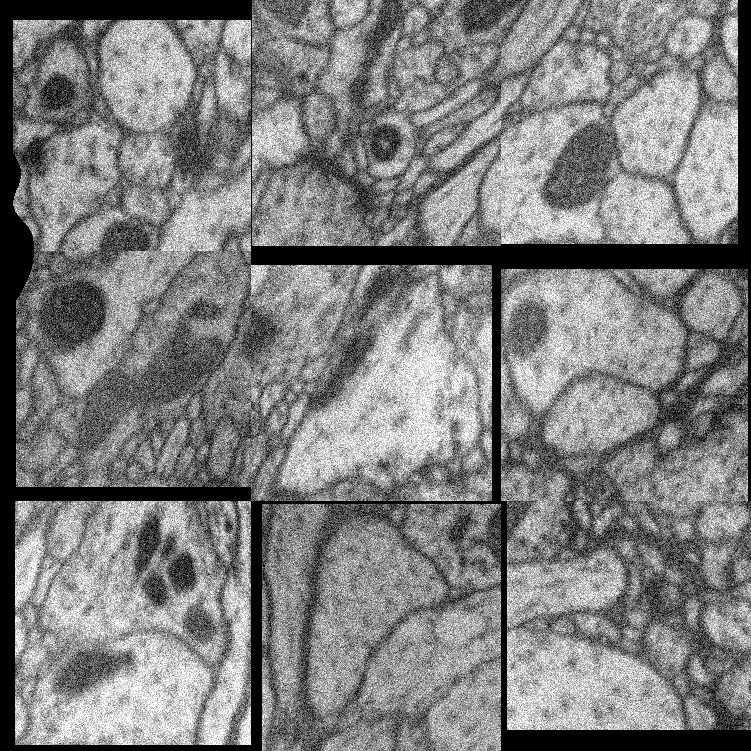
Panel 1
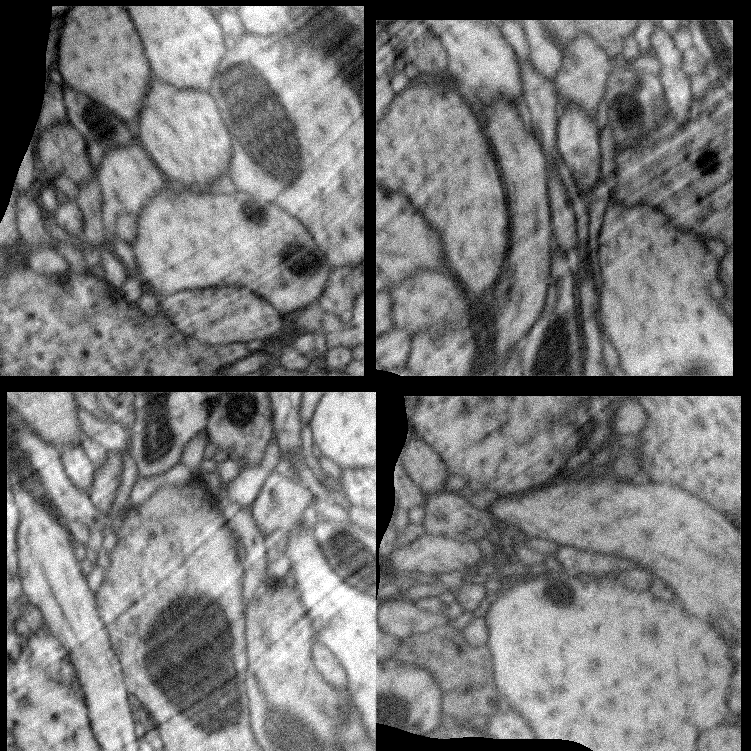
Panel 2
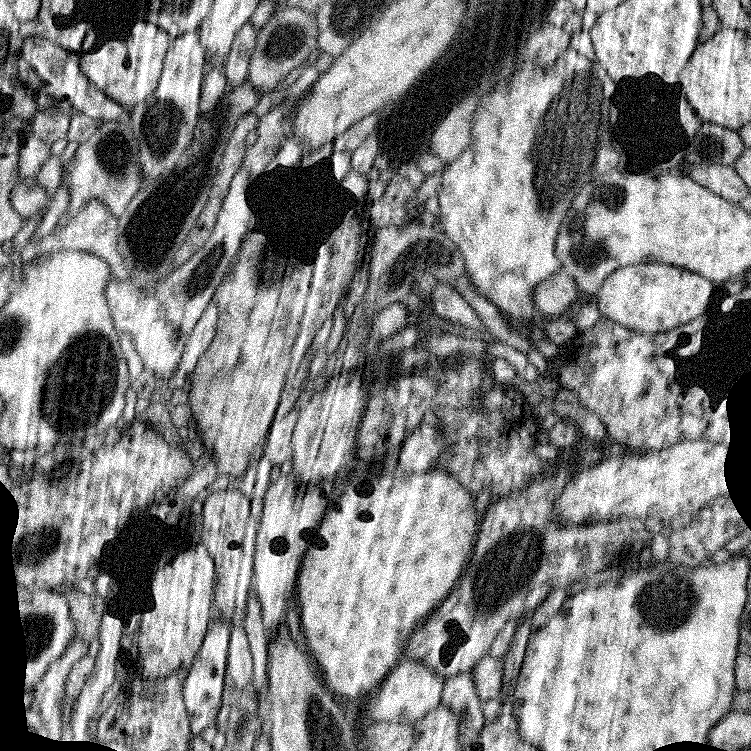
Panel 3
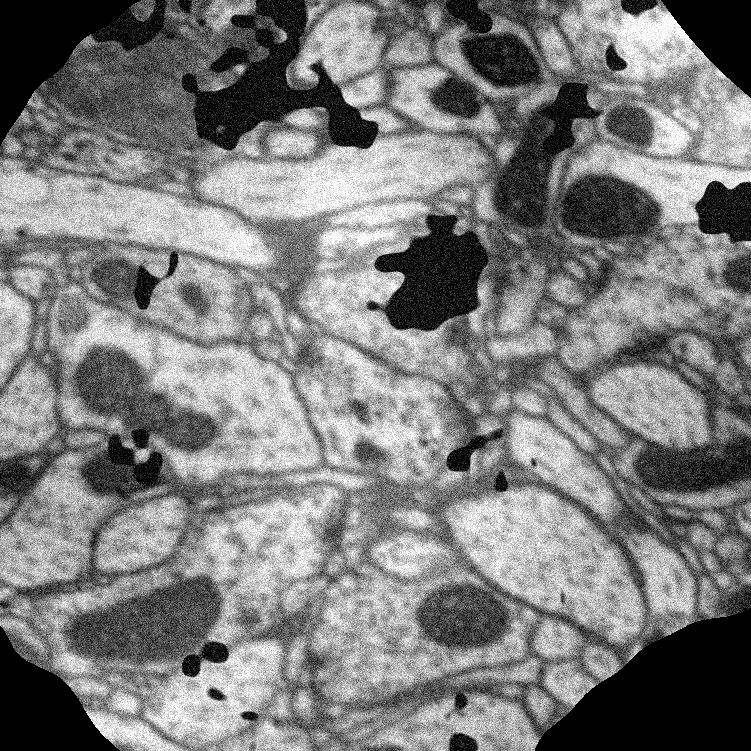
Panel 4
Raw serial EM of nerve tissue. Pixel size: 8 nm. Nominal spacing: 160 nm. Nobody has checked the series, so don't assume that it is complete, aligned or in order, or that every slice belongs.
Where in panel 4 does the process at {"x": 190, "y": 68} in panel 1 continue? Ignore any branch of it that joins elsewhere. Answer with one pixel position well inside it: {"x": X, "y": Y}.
{"x": 341, "y": 48}

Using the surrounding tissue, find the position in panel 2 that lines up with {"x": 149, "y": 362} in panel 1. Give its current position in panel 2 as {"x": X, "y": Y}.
{"x": 338, "y": 725}

